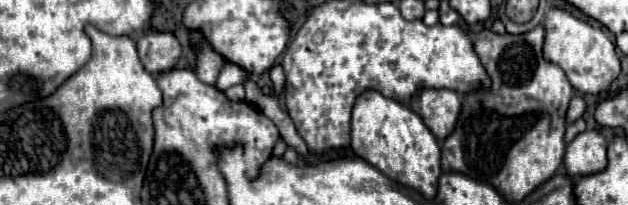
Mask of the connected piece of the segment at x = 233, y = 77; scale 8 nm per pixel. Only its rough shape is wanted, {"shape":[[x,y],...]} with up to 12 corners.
{"shape":[[226,62],[216,81],[220,91],[244,85],[248,73]]}

